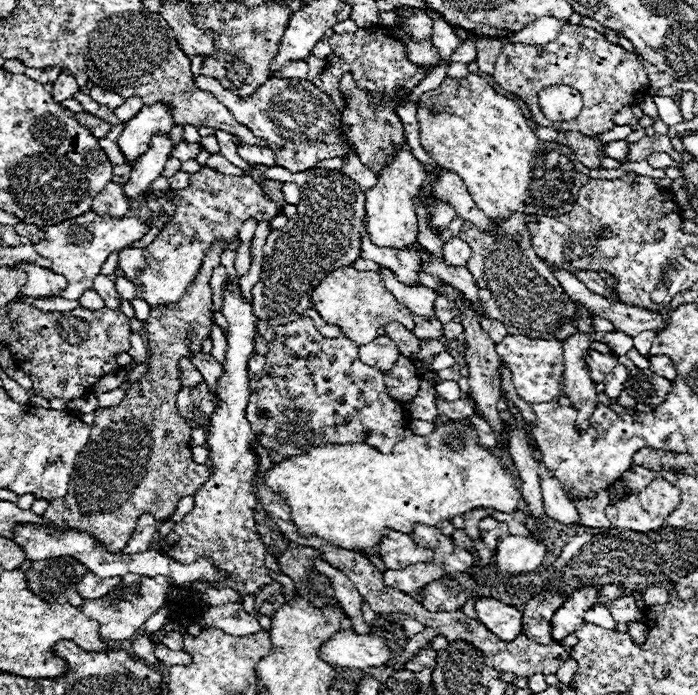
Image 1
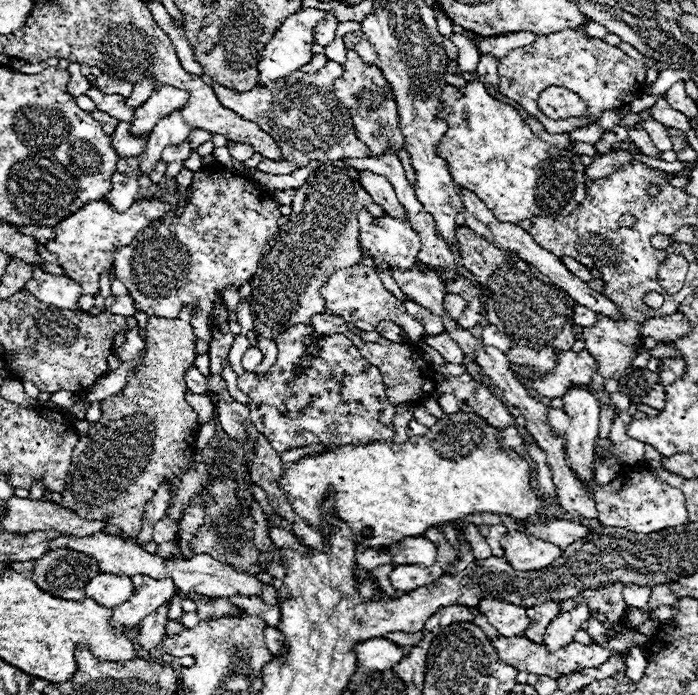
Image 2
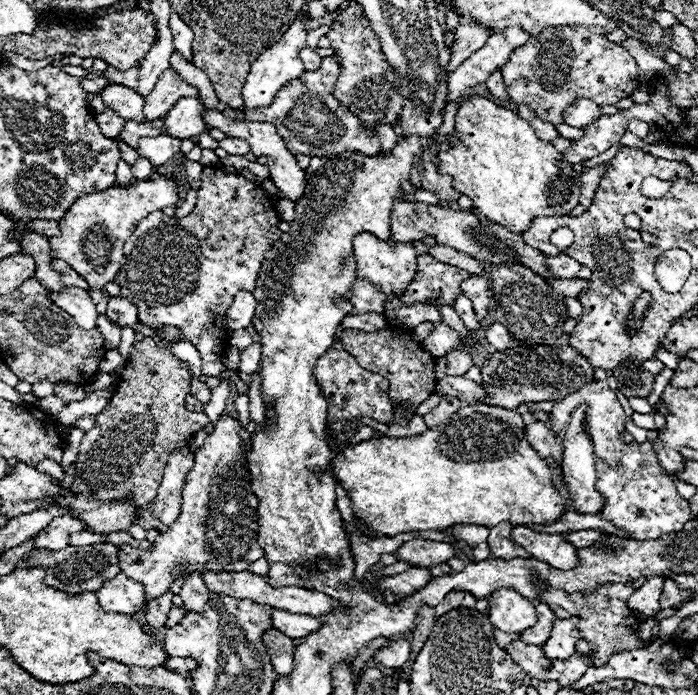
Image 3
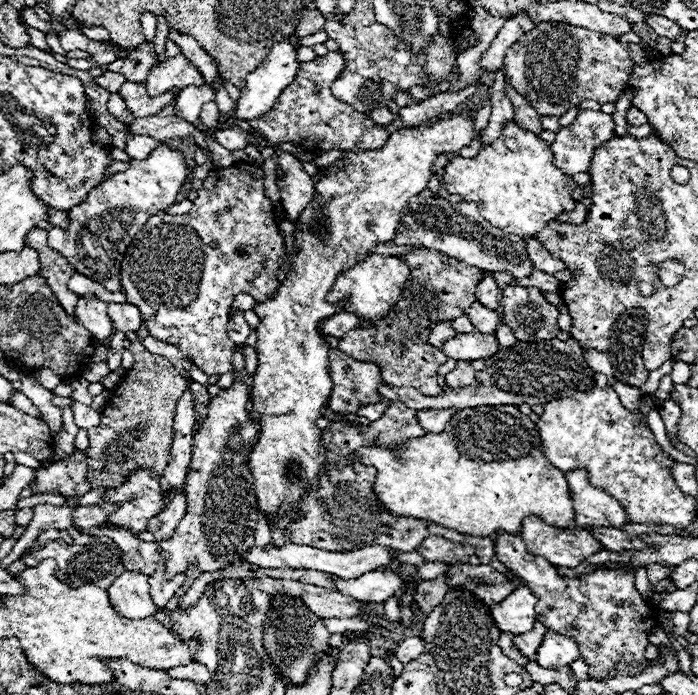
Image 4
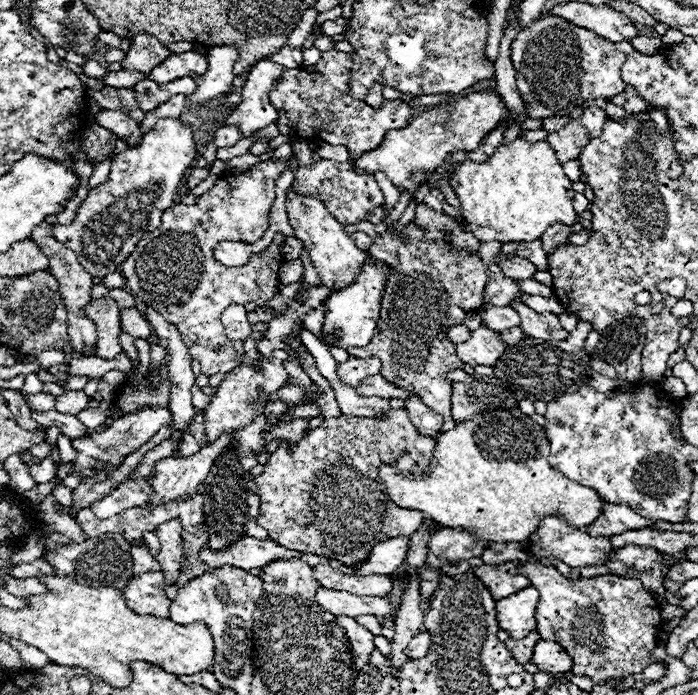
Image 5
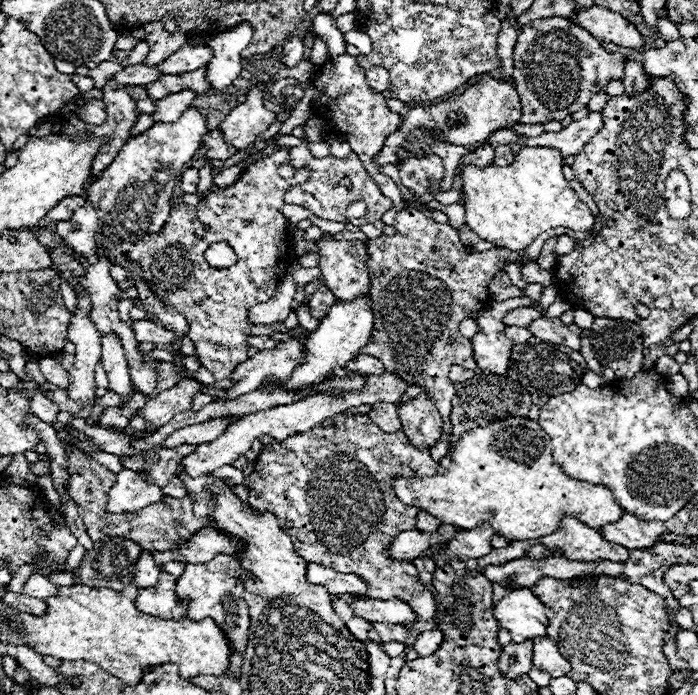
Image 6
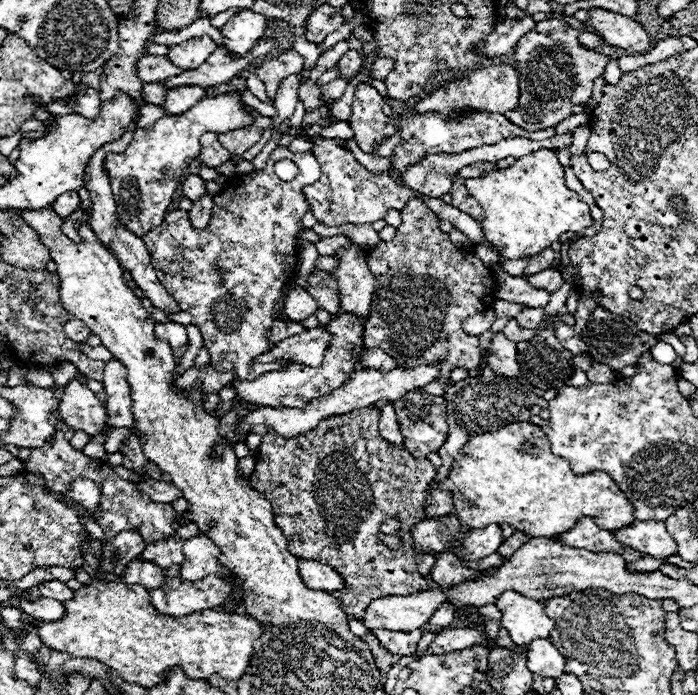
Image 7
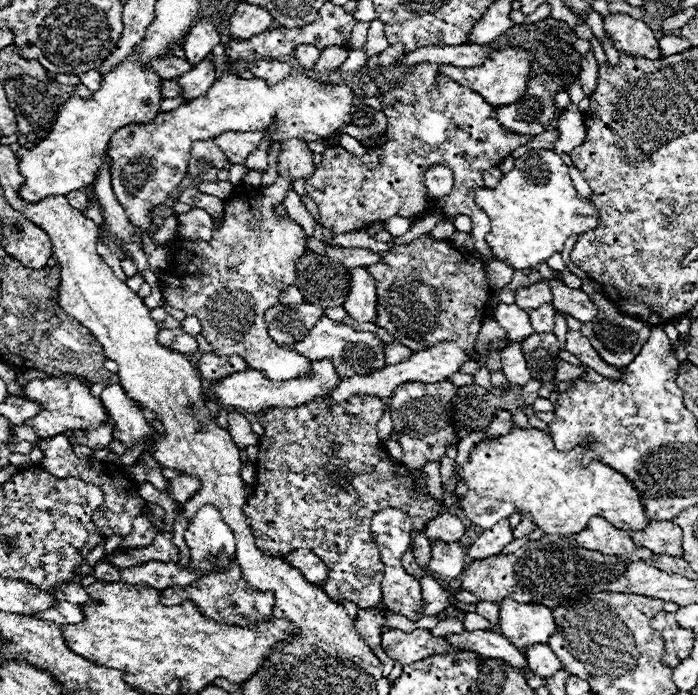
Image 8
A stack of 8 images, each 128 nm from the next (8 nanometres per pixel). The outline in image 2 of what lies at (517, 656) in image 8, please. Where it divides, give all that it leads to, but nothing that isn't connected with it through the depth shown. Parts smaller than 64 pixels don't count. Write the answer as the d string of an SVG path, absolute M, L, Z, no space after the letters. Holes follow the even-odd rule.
M374 638L354 644L356 664L370 670L388 670L402 660L402 650L386 638Z

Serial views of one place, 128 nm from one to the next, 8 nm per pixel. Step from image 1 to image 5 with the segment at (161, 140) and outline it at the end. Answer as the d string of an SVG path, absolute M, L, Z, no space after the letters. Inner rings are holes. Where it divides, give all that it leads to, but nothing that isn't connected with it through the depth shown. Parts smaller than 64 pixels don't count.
M218 46L218 48L210 48L208 50L208 70L206 76L198 76L198 88L196 92L192 92L190 96L186 96L188 104L200 106L206 100L220 96L222 92L230 90L234 76L234 62L238 58L238 52L234 48L226 48L226 46Z

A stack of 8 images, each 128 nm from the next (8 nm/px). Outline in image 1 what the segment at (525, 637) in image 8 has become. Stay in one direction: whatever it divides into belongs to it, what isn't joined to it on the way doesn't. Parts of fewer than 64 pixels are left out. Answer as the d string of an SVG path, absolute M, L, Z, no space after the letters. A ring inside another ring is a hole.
M482 598L476 600L474 610L478 622L504 642L514 640L522 632L522 612L516 610L514 606L502 604L500 600L494 598Z

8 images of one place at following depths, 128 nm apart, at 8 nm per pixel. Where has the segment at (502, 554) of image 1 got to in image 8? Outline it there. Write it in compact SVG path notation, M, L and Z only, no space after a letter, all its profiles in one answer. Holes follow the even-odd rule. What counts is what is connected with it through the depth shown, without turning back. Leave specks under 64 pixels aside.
M594 516L582 532L574 534L574 540L578 542L580 548L594 550L594 552L606 552L608 556L624 556L632 562L652 558L650 550L634 546L626 530L614 528L600 516Z

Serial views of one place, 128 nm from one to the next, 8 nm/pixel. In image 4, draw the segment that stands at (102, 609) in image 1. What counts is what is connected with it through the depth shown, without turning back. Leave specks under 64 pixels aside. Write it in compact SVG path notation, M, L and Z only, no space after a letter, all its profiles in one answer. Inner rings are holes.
M234 380L230 388L220 390L220 394L210 400L208 418L194 438L192 466L186 472L186 516L178 524L174 538L144 542L122 528L100 528L104 536L110 536L122 548L126 570L152 576L158 570L162 550L166 554L164 562L168 578L176 572L186 572L190 564L196 564L204 572L216 572L234 562L242 562L256 546L254 530L260 512L254 492L254 476L248 468L252 446L246 444L258 434L258 426L248 418L248 396L248 384Z

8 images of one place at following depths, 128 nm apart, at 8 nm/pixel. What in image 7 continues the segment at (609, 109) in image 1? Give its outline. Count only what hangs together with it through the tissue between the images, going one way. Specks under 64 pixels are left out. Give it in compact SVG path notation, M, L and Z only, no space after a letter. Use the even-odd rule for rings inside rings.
M550 18L550 20L542 20L538 22L526 36L522 36L522 40L518 40L516 48L514 48L514 68L520 74L520 104L514 112L508 112L506 118L514 124L518 124L520 128L528 128L528 130L542 130L542 128L550 128L556 126L558 122L562 122L564 118L572 116L572 108L574 106L586 106L590 96L592 96L592 86L594 80L598 76L604 74L606 64L612 60L610 56L604 56L600 52L594 52L586 46L580 44L578 36L582 34L582 30L578 28L570 28L564 20L558 18Z

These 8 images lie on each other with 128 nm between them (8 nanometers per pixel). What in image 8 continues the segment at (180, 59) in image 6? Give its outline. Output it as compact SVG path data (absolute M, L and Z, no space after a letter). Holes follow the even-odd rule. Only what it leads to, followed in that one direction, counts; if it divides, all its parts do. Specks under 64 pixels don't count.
M204 18L202 22L198 22L198 24L186 34L182 48L184 48L186 60L188 60L192 66L196 66L196 64L200 64L206 56L212 54L212 48L214 48L216 44L220 44L220 34L216 32L216 26L214 26L210 20Z

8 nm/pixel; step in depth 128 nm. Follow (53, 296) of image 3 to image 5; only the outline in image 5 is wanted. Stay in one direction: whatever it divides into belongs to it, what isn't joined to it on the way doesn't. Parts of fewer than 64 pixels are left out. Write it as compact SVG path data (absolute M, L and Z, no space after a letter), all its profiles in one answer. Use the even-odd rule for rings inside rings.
M94 298L86 306L86 316L96 324L96 334L98 334L96 354L108 360L114 358L118 352L122 352L122 346L118 344L120 310L116 302L110 298Z

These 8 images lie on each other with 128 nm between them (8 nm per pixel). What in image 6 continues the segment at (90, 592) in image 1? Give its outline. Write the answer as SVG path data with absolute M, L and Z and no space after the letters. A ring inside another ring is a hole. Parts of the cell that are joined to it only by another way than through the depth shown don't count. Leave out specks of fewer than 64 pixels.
M168 572L160 574L160 580L152 588L138 588L136 608L144 614L158 618L180 618L186 612L186 606L176 598L176 578Z

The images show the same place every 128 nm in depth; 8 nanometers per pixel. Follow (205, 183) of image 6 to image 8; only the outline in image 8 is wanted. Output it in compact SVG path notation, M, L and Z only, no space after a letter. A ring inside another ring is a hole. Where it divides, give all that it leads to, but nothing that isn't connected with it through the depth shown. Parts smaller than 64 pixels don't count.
M192 208L188 214L178 216L178 232L192 240L210 240L212 236L212 218L200 208Z

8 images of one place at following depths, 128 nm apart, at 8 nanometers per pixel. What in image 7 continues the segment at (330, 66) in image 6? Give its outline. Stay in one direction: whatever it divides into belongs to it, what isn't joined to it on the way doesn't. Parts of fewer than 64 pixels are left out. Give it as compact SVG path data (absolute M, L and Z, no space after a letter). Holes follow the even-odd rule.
M348 50L340 62L336 64L336 70L340 72L340 78L352 78L354 74L358 74L362 68L362 58L356 50ZM360 84L356 88L356 98L348 124L354 130L354 142L366 154L376 154L374 144L382 142L398 130L396 120L382 112L382 104L384 98L378 94L376 88L368 84Z

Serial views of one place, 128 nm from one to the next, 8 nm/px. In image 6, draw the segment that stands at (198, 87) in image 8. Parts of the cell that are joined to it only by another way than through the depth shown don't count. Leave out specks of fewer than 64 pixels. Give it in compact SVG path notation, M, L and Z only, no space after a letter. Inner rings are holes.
M178 92L178 96L166 96L166 100L160 100L156 104L156 110L152 114L154 122L172 122L182 116L190 108L190 102L194 100L196 92Z

